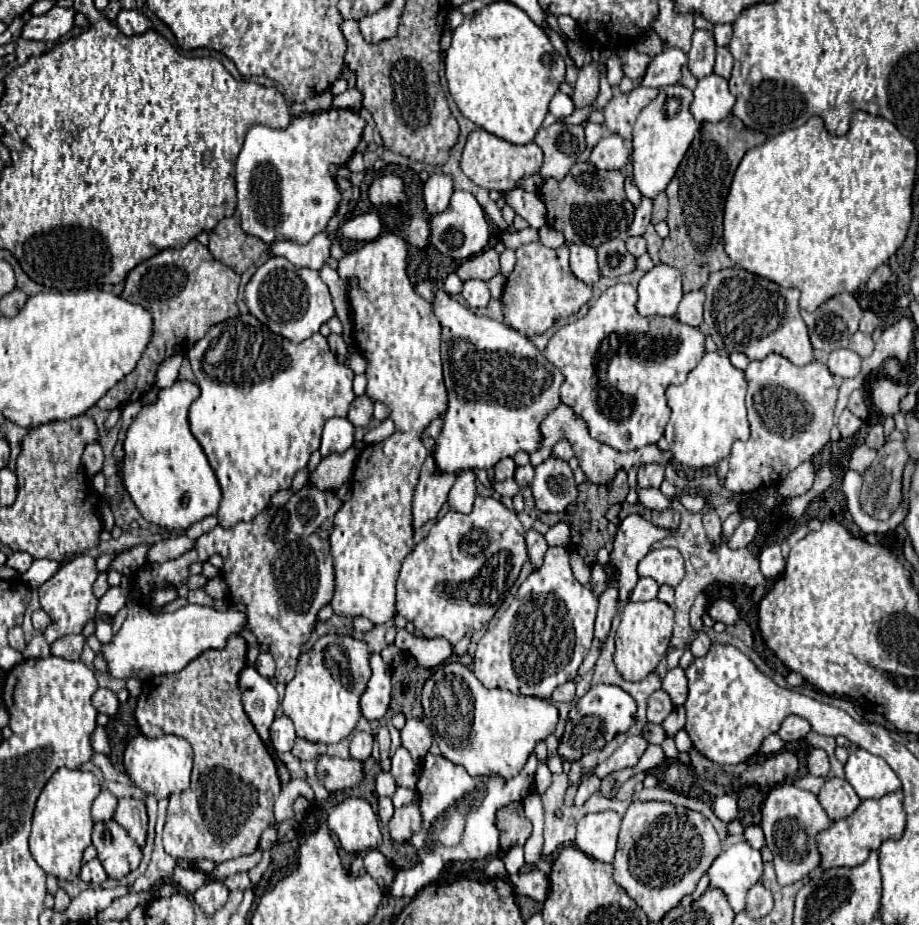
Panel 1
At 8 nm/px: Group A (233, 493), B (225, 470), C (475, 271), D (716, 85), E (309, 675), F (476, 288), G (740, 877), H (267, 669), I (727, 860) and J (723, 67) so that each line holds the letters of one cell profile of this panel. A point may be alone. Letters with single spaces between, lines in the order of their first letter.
A B
C
D
E
F
G I
H
J

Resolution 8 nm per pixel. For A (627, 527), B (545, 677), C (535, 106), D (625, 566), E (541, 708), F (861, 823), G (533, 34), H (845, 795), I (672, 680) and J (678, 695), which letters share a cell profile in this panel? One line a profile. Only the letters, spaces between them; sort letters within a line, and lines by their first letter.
A D
B
C G
E
F
H
I J

